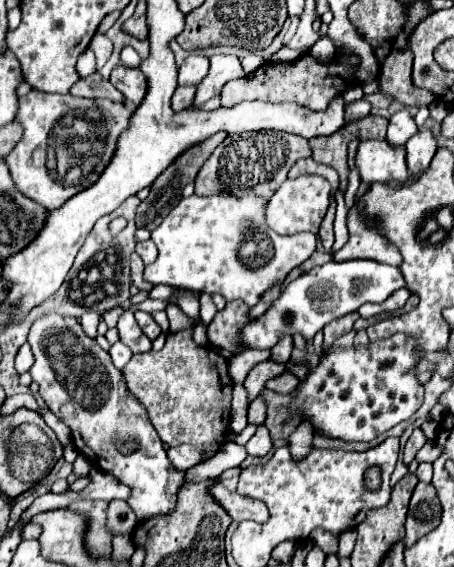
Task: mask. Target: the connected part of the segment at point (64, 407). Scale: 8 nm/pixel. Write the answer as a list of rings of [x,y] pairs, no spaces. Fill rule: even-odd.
[[[52,316],[36,320],[30,328],[28,344],[32,346],[32,352],[36,358],[30,374],[32,374],[34,382],[40,384],[40,396],[44,398],[46,406],[72,430],[72,444],[76,446],[76,450],[80,454],[84,454],[86,458],[90,456],[88,462],[92,466],[114,474],[122,484],[126,484],[132,490],[130,498],[126,502],[136,512],[138,520],[148,520],[154,516],[166,516],[166,514],[174,512],[178,490],[184,486],[186,472],[176,470],[172,466],[172,462],[168,460],[162,440],[158,438],[154,426],[150,424],[144,406],[132,394],[128,394],[126,384],[122,380],[122,372],[118,368],[114,368],[110,354],[104,352],[96,344],[96,340],[86,336],[80,326],[80,320],[72,318],[72,316],[62,316],[62,320],[52,318]],[[128,436],[138,438],[140,450],[130,456],[124,456],[116,450],[114,438],[128,438]]]

